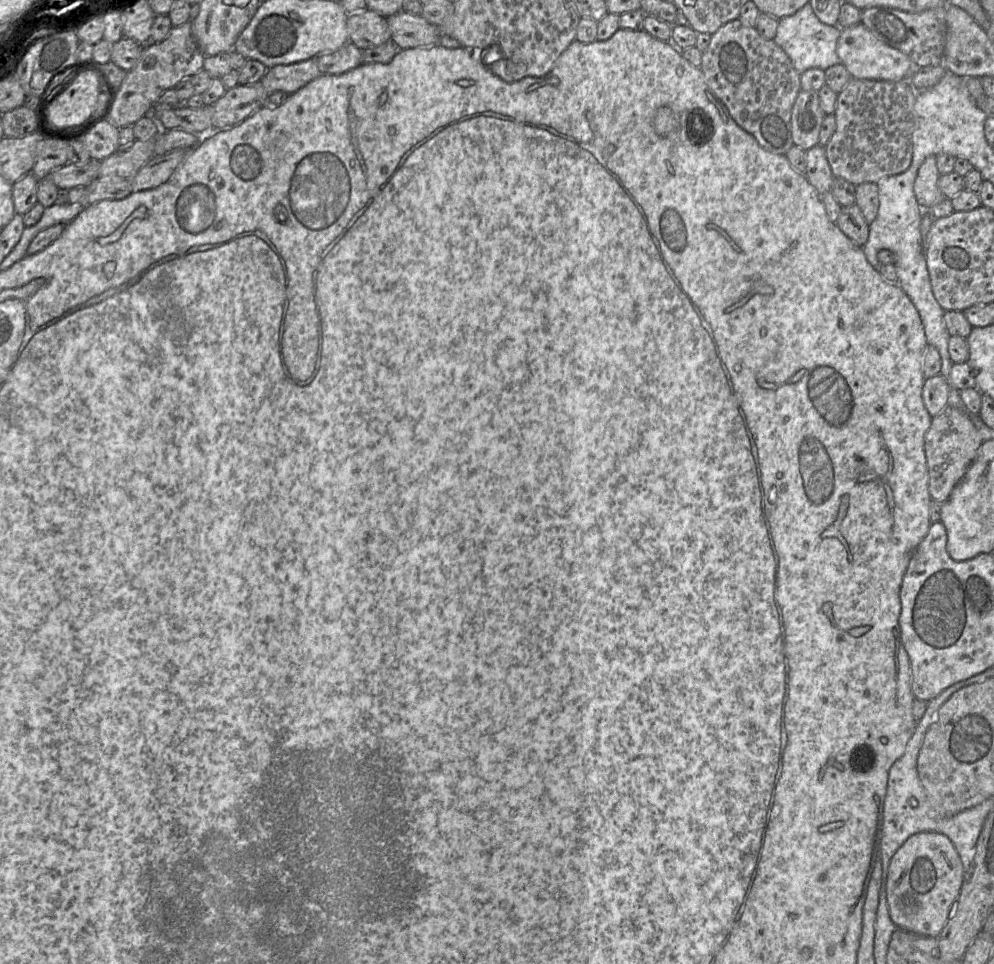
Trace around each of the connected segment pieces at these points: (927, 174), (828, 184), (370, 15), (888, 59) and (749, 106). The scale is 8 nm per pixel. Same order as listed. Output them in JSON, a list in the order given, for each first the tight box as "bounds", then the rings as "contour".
[{"bounds":[914,155,945,209],"contour":[[[936,155],[928,156],[920,166],[914,183],[915,196],[922,209],[930,209],[945,198],[939,187],[941,174],[936,161]]]},{"bounds":[804,144,834,196],"contour":[[[818,144],[806,151],[804,175],[820,196],[831,191],[834,176],[827,160],[825,146]]]},{"bounds":[347,7,391,48],"contour":[[[367,7],[348,14],[347,29],[349,41],[358,48],[376,47],[391,40],[386,17]]]},{"bounds":[837,23,913,81],"contour":[[[861,23],[841,29],[837,42],[837,54],[850,75],[856,79],[883,81],[909,80],[913,64],[907,55],[876,38]]]},{"bounds":[699,19,801,155],"contour":[[[735,19],[711,35],[699,68],[711,91],[727,108],[732,119],[751,134],[761,147],[776,154],[785,155],[788,152],[794,145],[791,113],[801,90],[801,74],[774,40],[766,40],[755,27]]]}]

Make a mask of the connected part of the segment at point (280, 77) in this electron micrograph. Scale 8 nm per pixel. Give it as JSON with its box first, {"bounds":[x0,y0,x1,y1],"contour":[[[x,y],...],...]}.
{"bounds":[260,58,320,94],"contour":[[[311,58],[267,68],[260,82],[268,94],[275,91],[292,94],[320,75],[316,58]]]}

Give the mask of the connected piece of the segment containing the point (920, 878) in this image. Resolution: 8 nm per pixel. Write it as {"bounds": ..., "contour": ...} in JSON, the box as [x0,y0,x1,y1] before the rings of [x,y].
{"bounds":[886,832,964,938],"contour":[[[937,832],[912,835],[889,864],[886,895],[891,920],[898,929],[937,938],[952,915],[964,878],[959,853],[946,835]]]}

